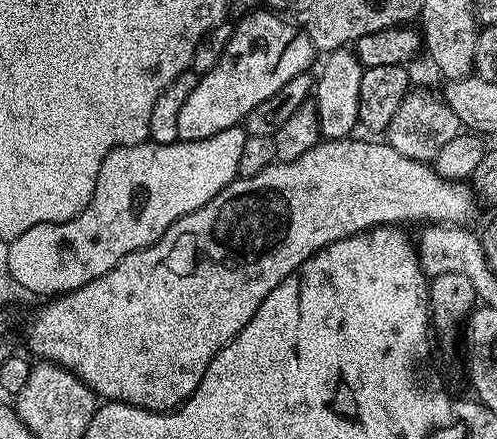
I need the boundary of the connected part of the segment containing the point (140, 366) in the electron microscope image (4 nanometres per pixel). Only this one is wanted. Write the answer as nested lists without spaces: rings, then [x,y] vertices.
[[[326,139],[320,140],[317,145],[305,154],[295,159],[293,162],[281,162],[276,160],[274,165],[265,167],[265,171],[261,171],[261,175],[253,175],[252,177],[239,177],[234,181],[230,181],[220,193],[213,199],[209,199],[209,203],[205,203],[197,211],[193,211],[189,215],[185,215],[181,219],[177,219],[177,223],[173,223],[173,227],[169,227],[169,231],[165,231],[165,235],[161,235],[161,239],[157,239],[157,243],[153,243],[149,247],[145,247],[141,251],[133,251],[129,255],[125,255],[125,259],[121,259],[121,263],[117,263],[115,269],[109,270],[105,275],[101,275],[97,279],[93,279],[89,283],[85,283],[85,287],[74,289],[72,293],[64,293],[56,296],[54,299],[46,302],[47,306],[44,309],[39,309],[35,313],[35,318],[31,321],[31,326],[27,329],[27,345],[36,353],[36,358],[42,359],[44,362],[59,365],[63,369],[68,369],[73,375],[77,375],[82,379],[89,388],[95,392],[96,398],[102,399],[104,402],[120,401],[126,405],[136,405],[142,409],[150,409],[152,411],[172,411],[179,408],[183,402],[188,401],[193,395],[193,391],[197,391],[197,387],[201,383],[201,379],[205,375],[205,371],[209,367],[209,363],[218,355],[224,347],[229,344],[240,331],[245,327],[245,323],[249,323],[249,319],[253,319],[253,315],[257,311],[257,307],[261,307],[261,303],[269,295],[269,291],[273,291],[273,287],[277,287],[291,273],[299,272],[299,269],[308,259],[313,257],[317,251],[321,251],[329,243],[340,241],[346,237],[352,237],[358,233],[366,233],[369,229],[378,229],[381,225],[393,225],[396,227],[408,227],[407,225],[415,225],[418,221],[423,221],[427,225],[460,225],[462,227],[470,226],[471,220],[475,217],[475,212],[481,208],[480,202],[477,200],[477,194],[471,188],[467,181],[450,181],[445,179],[439,173],[435,172],[430,164],[418,161],[417,159],[409,159],[409,155],[401,155],[393,148],[379,139],[371,139],[375,141],[355,141],[356,139],[344,139],[341,141],[329,141]]]

